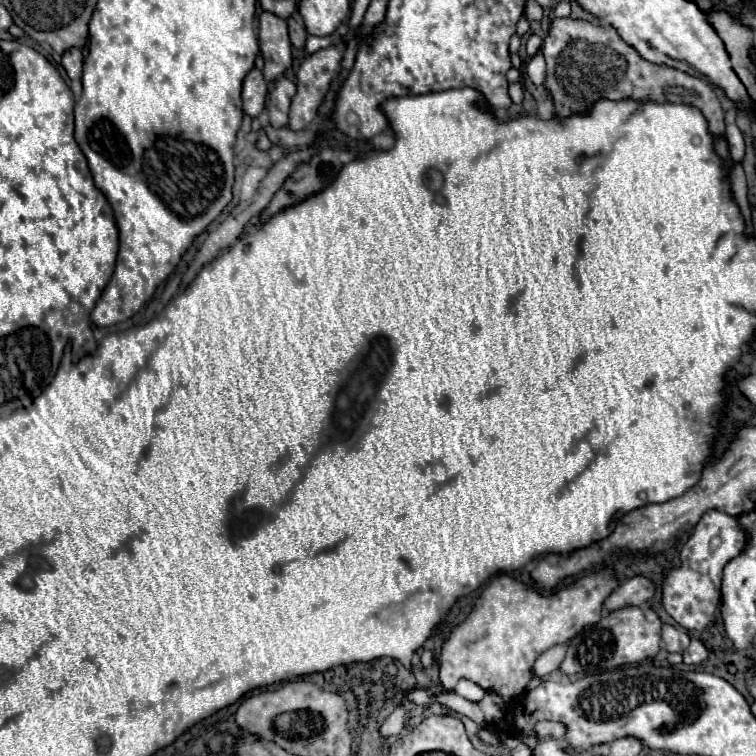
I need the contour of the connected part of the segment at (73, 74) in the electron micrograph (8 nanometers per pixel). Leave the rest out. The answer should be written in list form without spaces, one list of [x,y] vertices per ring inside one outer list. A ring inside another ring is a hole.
[[[68,49],[62,55],[62,67],[66,69],[66,73],[72,81],[80,79],[82,77],[82,51],[80,49]]]

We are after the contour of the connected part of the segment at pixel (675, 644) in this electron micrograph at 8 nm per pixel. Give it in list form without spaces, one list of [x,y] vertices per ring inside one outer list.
[[[664,625],[662,627],[662,641],[664,641],[664,649],[670,653],[682,653],[688,645],[690,645],[690,637],[686,631],[676,629],[672,625]]]

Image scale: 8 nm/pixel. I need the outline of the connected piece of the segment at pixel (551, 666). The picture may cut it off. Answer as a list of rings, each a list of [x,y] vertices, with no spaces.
[[[568,643],[556,645],[552,649],[548,649],[546,653],[542,653],[538,657],[538,661],[534,663],[534,675],[536,677],[546,677],[548,673],[556,671],[560,667],[560,661],[564,661],[564,653],[568,651]]]

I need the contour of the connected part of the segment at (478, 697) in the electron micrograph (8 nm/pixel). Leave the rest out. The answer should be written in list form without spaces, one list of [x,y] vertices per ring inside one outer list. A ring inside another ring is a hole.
[[[462,679],[462,681],[458,681],[458,685],[456,685],[456,689],[454,689],[460,697],[464,697],[464,699],[468,699],[468,701],[482,701],[484,699],[484,695],[486,695],[486,691],[482,689],[482,687],[478,687],[476,683],[472,683],[472,681],[468,681],[468,679]]]

